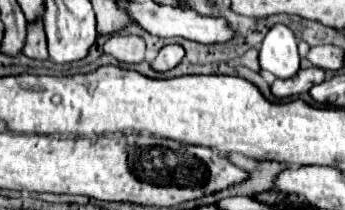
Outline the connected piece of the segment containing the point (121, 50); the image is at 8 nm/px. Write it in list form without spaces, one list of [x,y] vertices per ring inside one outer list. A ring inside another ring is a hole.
[[[110,36],[104,44],[104,52],[112,54],[118,62],[140,64],[146,58],[146,44],[140,36]]]

